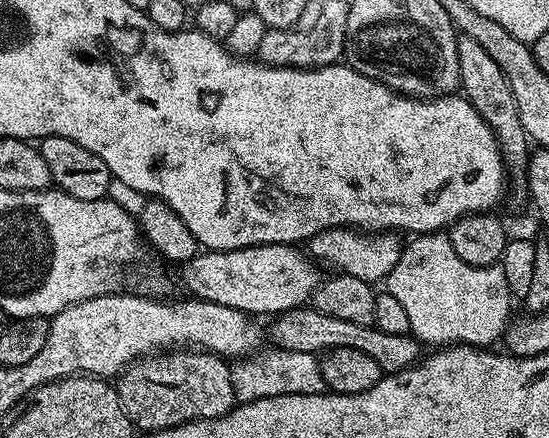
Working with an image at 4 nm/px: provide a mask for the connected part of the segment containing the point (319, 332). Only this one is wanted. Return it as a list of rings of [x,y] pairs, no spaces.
[[[312,306],[297,307],[293,311],[284,311],[272,320],[273,339],[278,348],[295,353],[328,353],[335,349],[357,349],[375,361],[382,372],[396,373],[407,371],[422,358],[423,347],[412,334],[396,335],[383,333],[378,327],[363,327],[347,321],[339,321],[337,317],[327,317],[325,313],[313,310]]]

